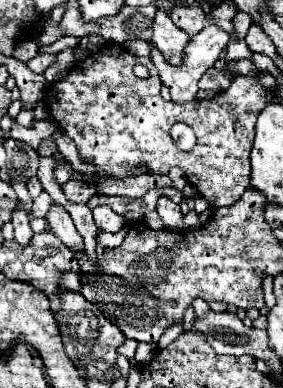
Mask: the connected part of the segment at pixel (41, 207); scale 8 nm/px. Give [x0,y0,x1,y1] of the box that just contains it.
[32,192,52,218]

